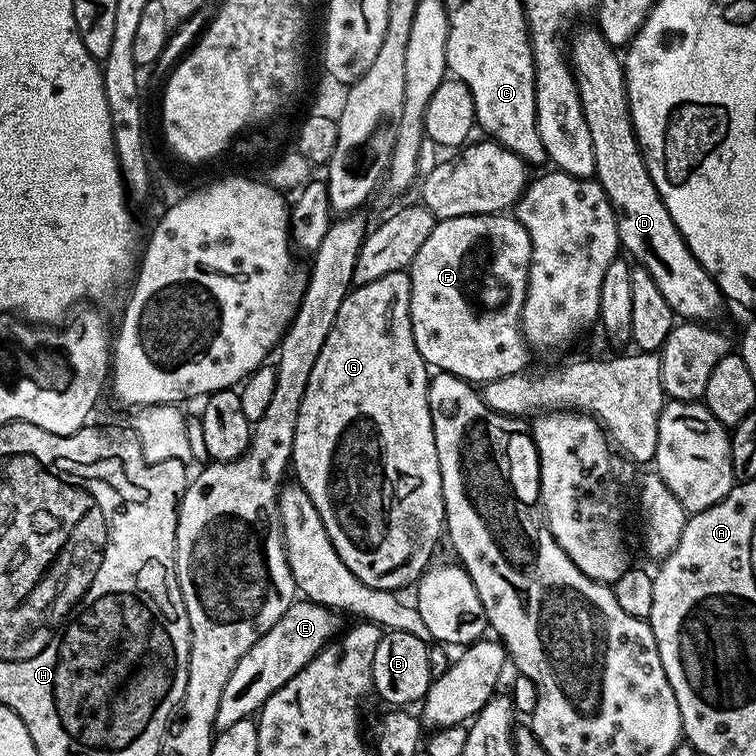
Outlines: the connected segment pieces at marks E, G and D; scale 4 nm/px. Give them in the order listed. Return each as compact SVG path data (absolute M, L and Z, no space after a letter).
M305 598L297 599L254 646L234 666L234 674L230 674L230 682L222 690L222 702L218 702L216 715L217 729L234 726L234 722L259 713L260 707L298 670L302 670L320 651L336 639L341 631L341 617L331 608L316 604Z
M395 272L386 274L386 278L378 278L369 284L358 284L338 306L338 318L334 318L334 326L330 326L330 334L326 334L326 342L322 342L322 351L318 353L318 362L314 362L314 370L310 370L310 382L306 382L306 394L302 394L302 406L298 406L298 426L294 426L294 446L292 447L291 471L296 471L295 483L309 495L314 509L318 510L318 517L322 520L322 525L326 528L330 542L333 543L334 550L342 562L368 587L374 587L382 591L396 592L407 586L415 585L416 581L424 575L426 569L433 563L432 551L436 548L436 543L442 540L442 533L445 531L444 522L444 491L442 490L442 470L438 466L438 446L434 442L434 426L430 418L430 406L428 405L428 382L430 379L429 365L424 363L422 354L418 354L418 346L414 346L414 334L412 333L412 323L410 322L410 278L408 272Z
M577 27L571 33L572 45L567 45L566 55L578 86L582 114L586 114L586 126L590 126L590 142L594 142L595 179L599 180L616 212L623 251L628 251L627 255L644 268L650 278L654 278L658 290L662 290L662 298L666 298L677 317L701 322L715 321L712 319L726 304L725 297L713 282L712 273L705 270L688 249L684 235L678 230L674 218L670 218L670 210L666 210L650 178L640 144L636 141L636 132L632 129L621 57L617 49L606 42L599 27L591 27Z

